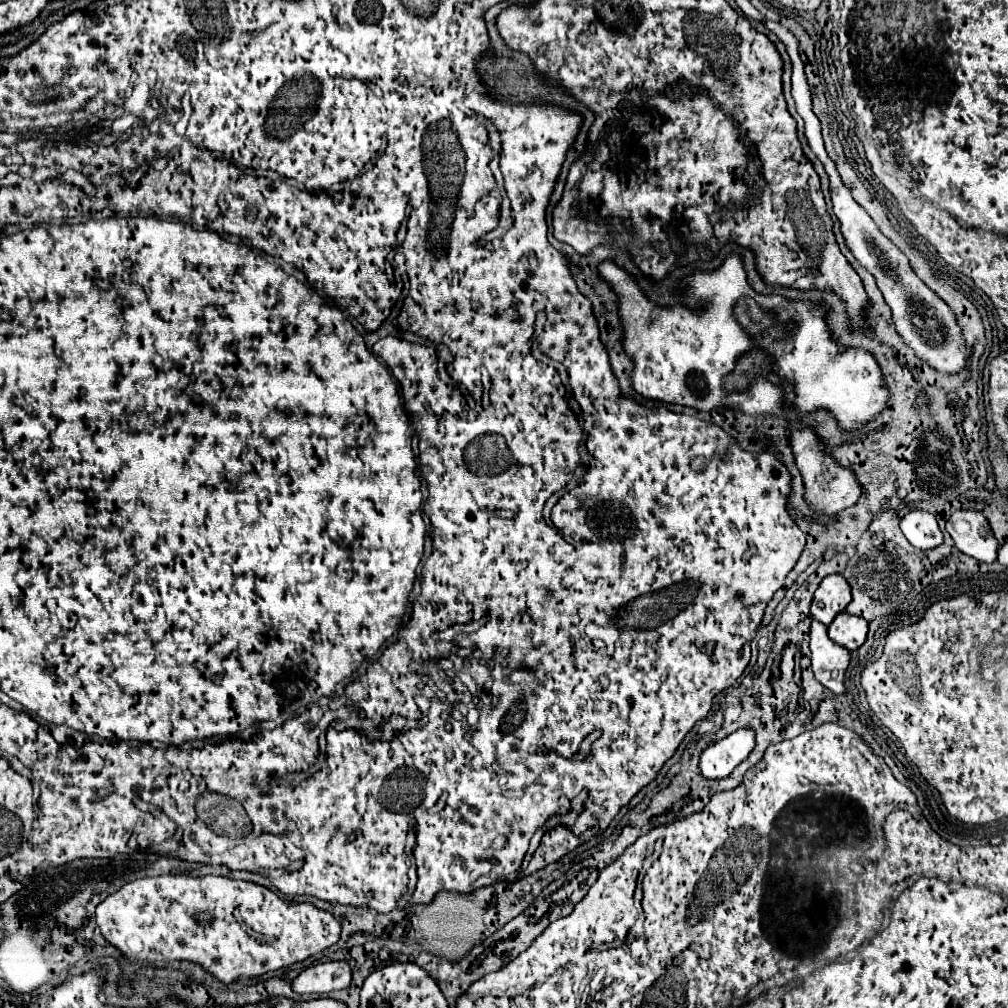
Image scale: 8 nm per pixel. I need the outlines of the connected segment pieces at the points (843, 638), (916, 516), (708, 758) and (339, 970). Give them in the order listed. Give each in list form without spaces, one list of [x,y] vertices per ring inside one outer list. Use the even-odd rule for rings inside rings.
[[[846,611],[838,613],[836,619],[828,625],[830,639],[846,647],[848,651],[858,649],[866,641],[866,633],[868,633],[868,621],[858,615],[850,615]]]
[[[910,509],[900,519],[900,529],[916,549],[932,549],[942,543],[942,531],[936,517],[924,509]]]
[[[736,729],[728,737],[712,743],[700,757],[702,775],[708,779],[728,777],[736,765],[740,765],[756,745],[754,729]]]
[[[326,961],[306,967],[294,981],[294,993],[332,993],[350,985],[352,973],[346,961]]]

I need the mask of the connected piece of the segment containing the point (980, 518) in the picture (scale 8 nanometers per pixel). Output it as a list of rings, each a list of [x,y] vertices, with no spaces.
[[[960,509],[950,515],[946,521],[946,531],[954,539],[956,547],[984,563],[996,561],[998,553],[998,541],[994,539],[994,533],[990,531],[990,523],[984,517],[982,511],[974,509]]]

